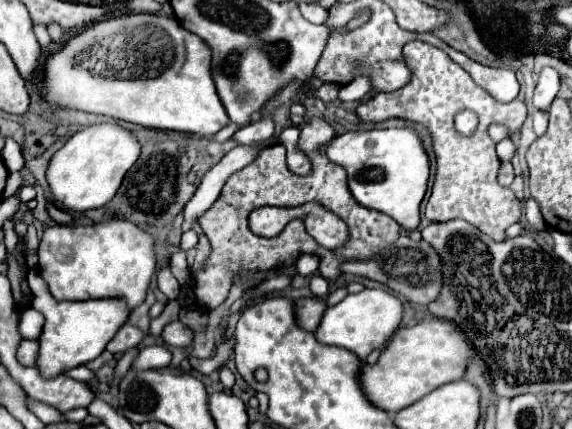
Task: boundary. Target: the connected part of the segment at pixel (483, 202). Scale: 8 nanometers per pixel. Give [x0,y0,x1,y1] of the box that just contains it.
[356,42,526,240]

